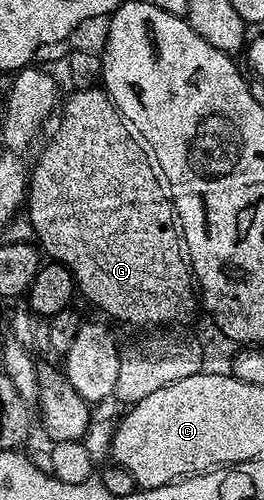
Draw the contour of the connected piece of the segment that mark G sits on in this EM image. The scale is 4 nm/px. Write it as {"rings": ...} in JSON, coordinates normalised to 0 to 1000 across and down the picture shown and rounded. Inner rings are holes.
{"rings":[[[348,176],[337,180],[284,180],[273,196],[235,206],[239,238],[223,244],[223,262],[208,268],[208,278],[167,296],[136,320],[133,332],[110,340],[110,374],[95,398],[95,434],[117,444],[129,460],[129,474],[155,494],[159,506],[197,524],[223,524],[284,554],[284,570],[295,586],[314,588],[379,620],[409,638],[439,636],[451,644],[470,644],[481,652],[617,652],[602,656],[663,656],[674,644],[708,644],[746,620],[746,572],[731,562],[723,534],[708,520],[701,494],[686,482],[686,462],[678,446],[663,434],[663,416],[648,408],[636,382],[564,314],[538,282],[504,266],[481,250],[451,220],[428,208],[428,200],[386,176]]]}

